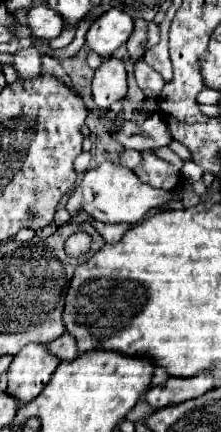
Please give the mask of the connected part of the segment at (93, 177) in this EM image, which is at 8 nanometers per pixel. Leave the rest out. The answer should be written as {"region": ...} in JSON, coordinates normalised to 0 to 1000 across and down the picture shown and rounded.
{"region":[[[471,375],[416,394],[389,398],[380,417],[362,421],[362,431],[335,440],[335,449],[308,458],[299,468],[299,486],[317,491],[326,505],[344,505],[353,495],[389,491],[398,500],[416,500],[443,514],[489,514],[489,519],[624,519],[679,486],[742,477],[769,463],[805,463],[814,449],[787,440],[778,449],[751,440],[706,440],[679,435],[670,426],[633,421],[624,407],[525,380],[525,375]]]}

